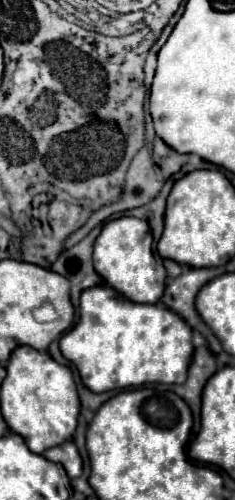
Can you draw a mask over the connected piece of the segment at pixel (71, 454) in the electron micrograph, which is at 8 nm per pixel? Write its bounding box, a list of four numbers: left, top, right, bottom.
[44,441,82,479]

